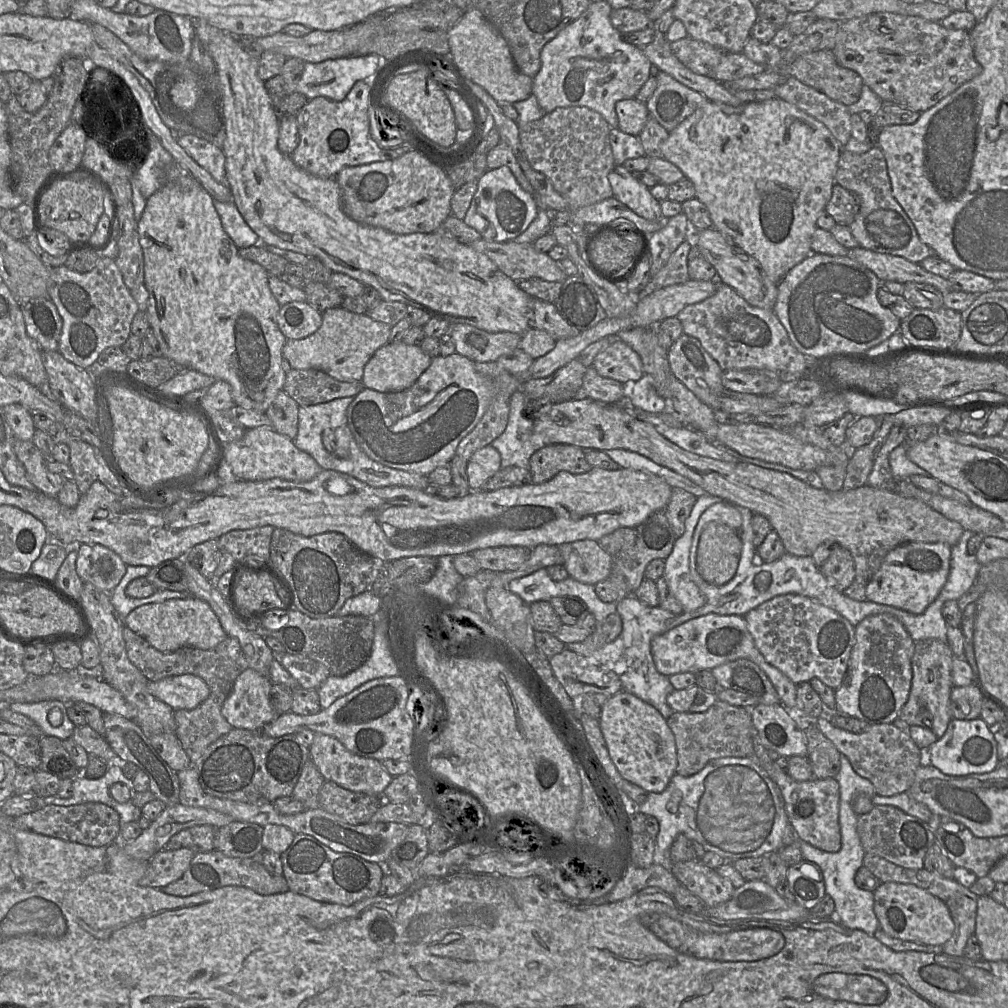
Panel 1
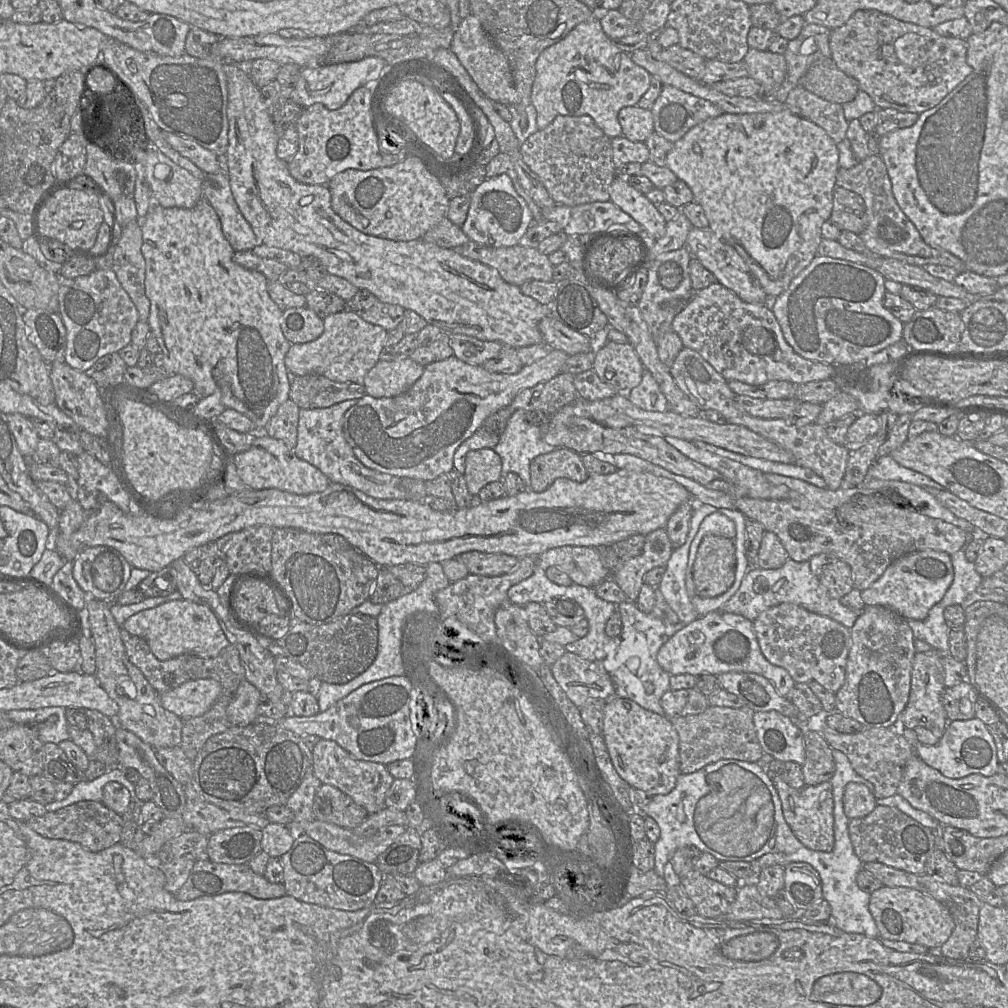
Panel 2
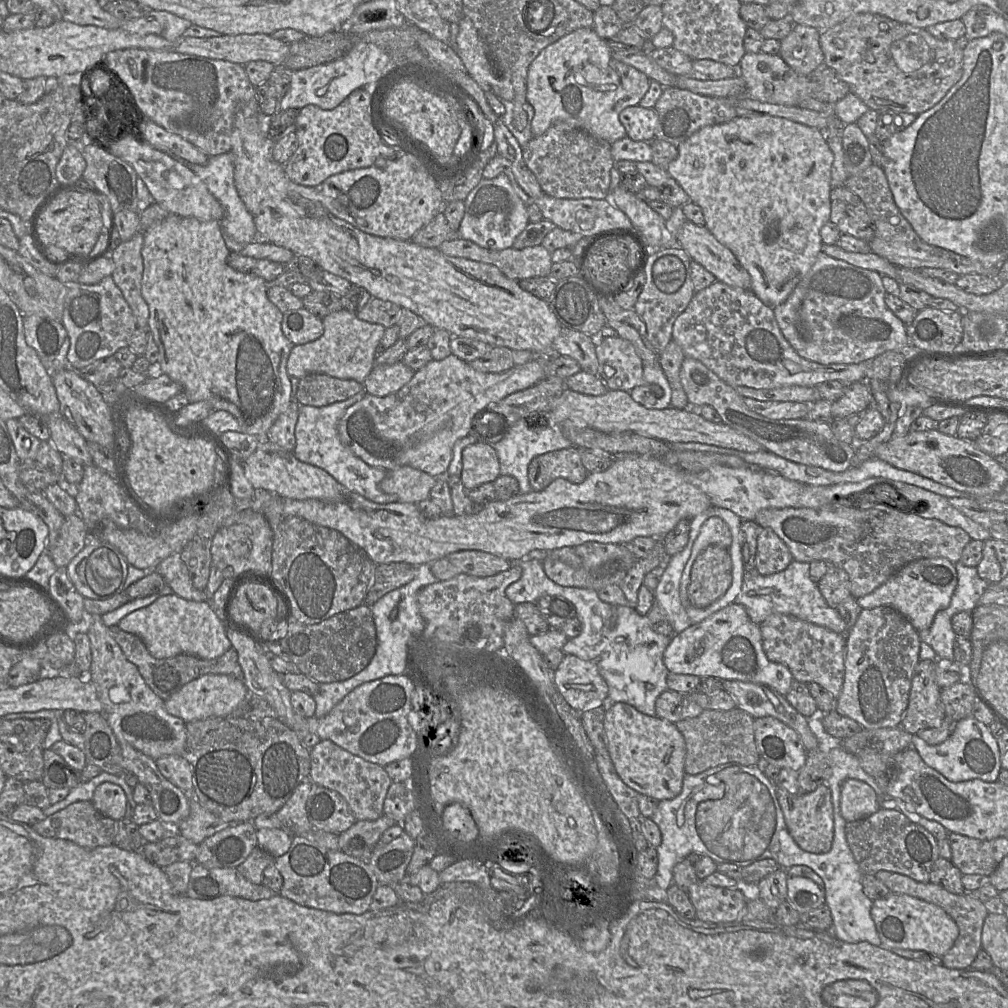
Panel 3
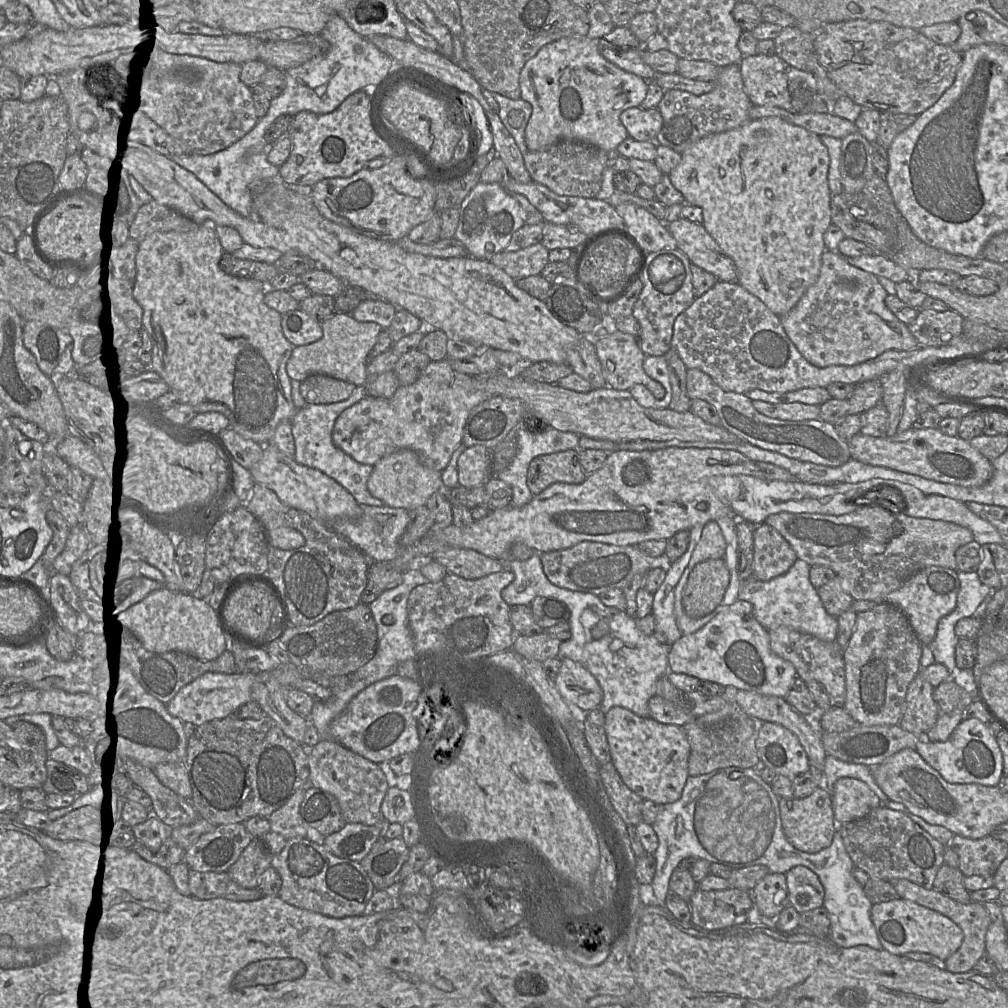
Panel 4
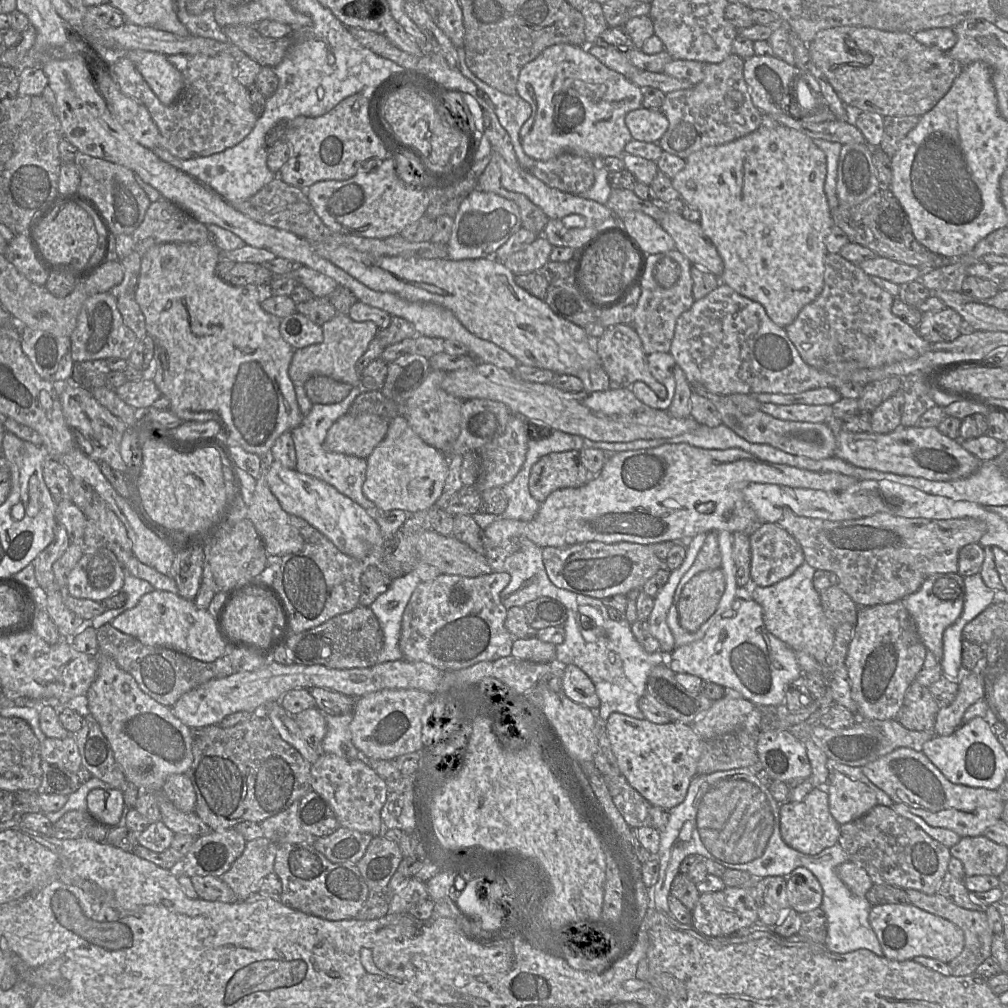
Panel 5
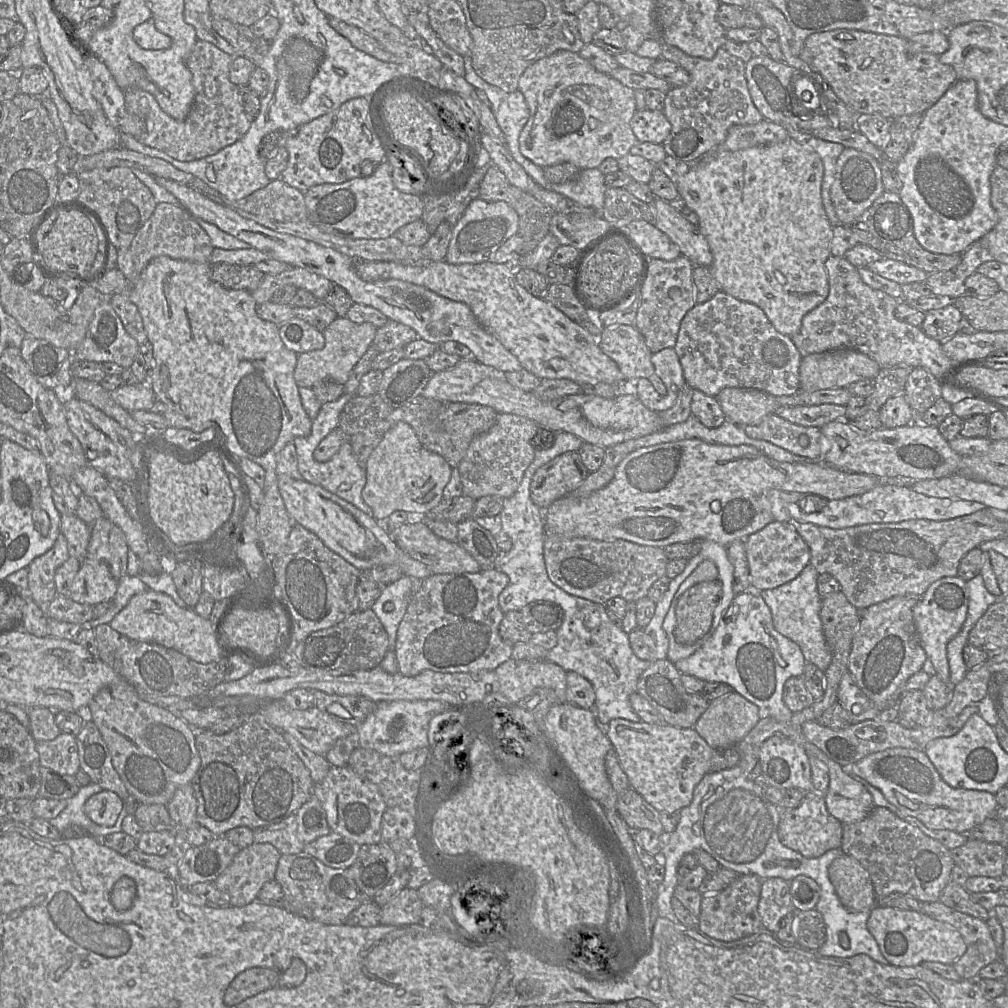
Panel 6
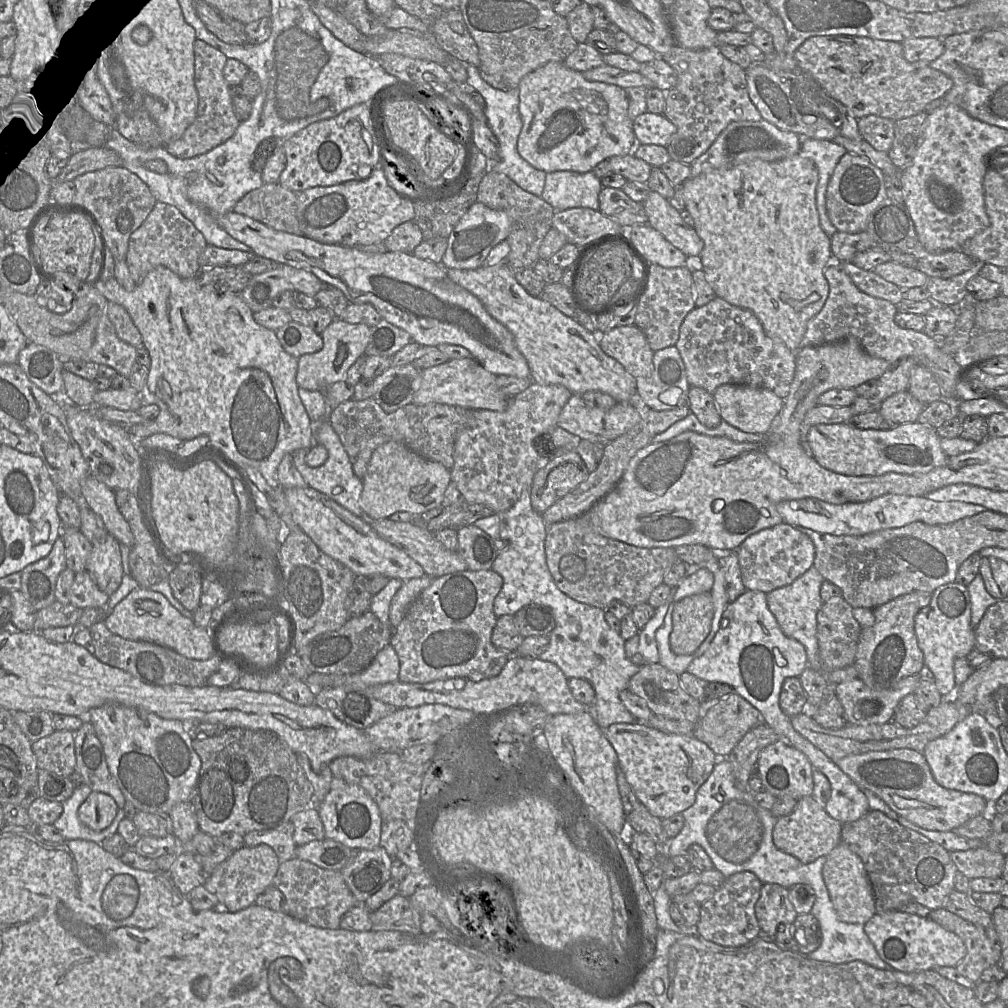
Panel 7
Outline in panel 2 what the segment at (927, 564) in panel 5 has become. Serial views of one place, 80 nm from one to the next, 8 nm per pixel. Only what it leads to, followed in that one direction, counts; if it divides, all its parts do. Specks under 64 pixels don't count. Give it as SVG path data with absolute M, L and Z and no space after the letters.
M764 473L764 476L773 485L786 485L790 490L789 497L781 500L740 497L736 499L736 509L747 519L759 522L766 531L775 533L789 558L794 561L809 561L812 556L821 553L835 554L838 559L850 566L853 586L860 591L869 588L893 561L905 554L929 549L952 555L967 544L967 533L964 530L943 520L921 514L911 506L894 504L891 493L887 496L882 493L863 495L867 500L867 506L861 506L854 502L859 493L859 486L830 490L779 474Z

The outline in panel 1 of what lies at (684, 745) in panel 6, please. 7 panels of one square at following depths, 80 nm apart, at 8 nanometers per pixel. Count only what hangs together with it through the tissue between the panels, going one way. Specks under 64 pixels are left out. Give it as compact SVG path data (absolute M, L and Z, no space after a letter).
M627 691L608 697L599 725L610 758L620 775L647 792L663 792L676 774L677 751L675 737L667 720L652 705Z

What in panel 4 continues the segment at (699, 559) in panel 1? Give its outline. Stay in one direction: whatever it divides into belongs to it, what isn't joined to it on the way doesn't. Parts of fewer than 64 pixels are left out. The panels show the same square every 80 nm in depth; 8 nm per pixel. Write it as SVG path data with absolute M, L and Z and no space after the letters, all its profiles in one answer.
M724 557L696 564L682 591L686 615L699 619L710 614L722 601L729 582L730 572Z

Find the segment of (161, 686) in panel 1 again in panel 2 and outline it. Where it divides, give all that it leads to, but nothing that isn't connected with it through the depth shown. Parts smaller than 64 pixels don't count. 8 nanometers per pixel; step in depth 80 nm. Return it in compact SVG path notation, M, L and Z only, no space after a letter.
M196 679L160 694L163 708L181 719L198 717L206 713L222 693L221 684L214 679Z

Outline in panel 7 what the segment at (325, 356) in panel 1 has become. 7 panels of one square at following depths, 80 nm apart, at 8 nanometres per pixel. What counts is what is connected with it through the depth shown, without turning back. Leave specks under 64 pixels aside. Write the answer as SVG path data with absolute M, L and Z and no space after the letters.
M336 319L321 334L324 346L315 353L305 354L298 358L296 382L298 387L310 391L325 390L344 379L350 367L364 356L369 343L371 327L366 324L350 324L342 319Z

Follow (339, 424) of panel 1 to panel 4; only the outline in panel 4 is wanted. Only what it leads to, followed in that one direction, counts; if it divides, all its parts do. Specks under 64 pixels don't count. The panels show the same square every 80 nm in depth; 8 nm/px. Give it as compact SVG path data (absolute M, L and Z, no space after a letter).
M365 386L356 387L346 400L331 404L307 404L296 411L291 419L292 435L295 444L294 459L297 463L317 469L334 479L345 488L359 505L383 506L383 502L372 496L367 489L368 479L374 466L355 461L341 449L337 448L332 441L332 431L338 416L347 408L351 407L366 396Z

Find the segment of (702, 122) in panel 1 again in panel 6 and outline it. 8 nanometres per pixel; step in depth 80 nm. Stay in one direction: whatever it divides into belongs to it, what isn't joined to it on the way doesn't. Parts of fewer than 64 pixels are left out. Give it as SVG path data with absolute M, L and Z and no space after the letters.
M789 136L781 142L754 146L733 152L713 150L693 163L689 171L675 183L678 193L684 199L686 206L698 216L697 226L707 239L713 256L713 262L709 269L719 289L738 300L750 302L760 307L774 328L789 337L799 332L803 317L824 302L829 294L825 262L831 256L830 243L833 232L821 198L823 175L824 166L818 153L808 146L805 141L799 141Z

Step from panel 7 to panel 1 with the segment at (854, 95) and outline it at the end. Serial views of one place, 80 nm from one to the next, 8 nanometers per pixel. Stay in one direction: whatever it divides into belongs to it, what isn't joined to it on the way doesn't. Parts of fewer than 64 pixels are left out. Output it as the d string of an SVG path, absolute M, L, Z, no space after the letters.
M875 12L840 23L833 53L837 62L854 70L882 101L923 112L982 72L976 60L970 31L947 29L939 21L892 12Z

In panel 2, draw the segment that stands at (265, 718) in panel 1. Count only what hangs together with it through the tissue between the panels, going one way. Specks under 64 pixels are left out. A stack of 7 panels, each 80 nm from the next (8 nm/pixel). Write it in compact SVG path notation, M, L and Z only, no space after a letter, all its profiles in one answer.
M243 679L226 708L229 723L234 726L247 726L256 722L260 698L260 691Z

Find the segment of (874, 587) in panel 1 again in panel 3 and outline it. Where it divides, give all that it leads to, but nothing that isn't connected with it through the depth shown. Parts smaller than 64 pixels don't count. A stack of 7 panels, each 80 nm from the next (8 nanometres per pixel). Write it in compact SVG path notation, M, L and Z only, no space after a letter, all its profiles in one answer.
M922 558L914 560L870 594L857 598L862 609L888 606L903 615L916 631L928 629L937 612L946 609L957 586L954 564L946 558Z

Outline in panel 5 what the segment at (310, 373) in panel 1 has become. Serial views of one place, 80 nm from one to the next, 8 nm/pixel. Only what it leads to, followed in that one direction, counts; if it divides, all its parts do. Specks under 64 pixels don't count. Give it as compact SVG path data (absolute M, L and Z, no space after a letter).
M313 376L303 385L306 395L313 404L335 404L341 402L353 386L326 376Z

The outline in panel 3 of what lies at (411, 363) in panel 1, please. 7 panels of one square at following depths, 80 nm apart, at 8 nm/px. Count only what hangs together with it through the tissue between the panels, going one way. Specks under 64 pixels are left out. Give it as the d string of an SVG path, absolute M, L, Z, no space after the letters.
M402 362L375 365L366 377L363 387L370 395L385 397L399 391L413 378L414 374L415 371Z

